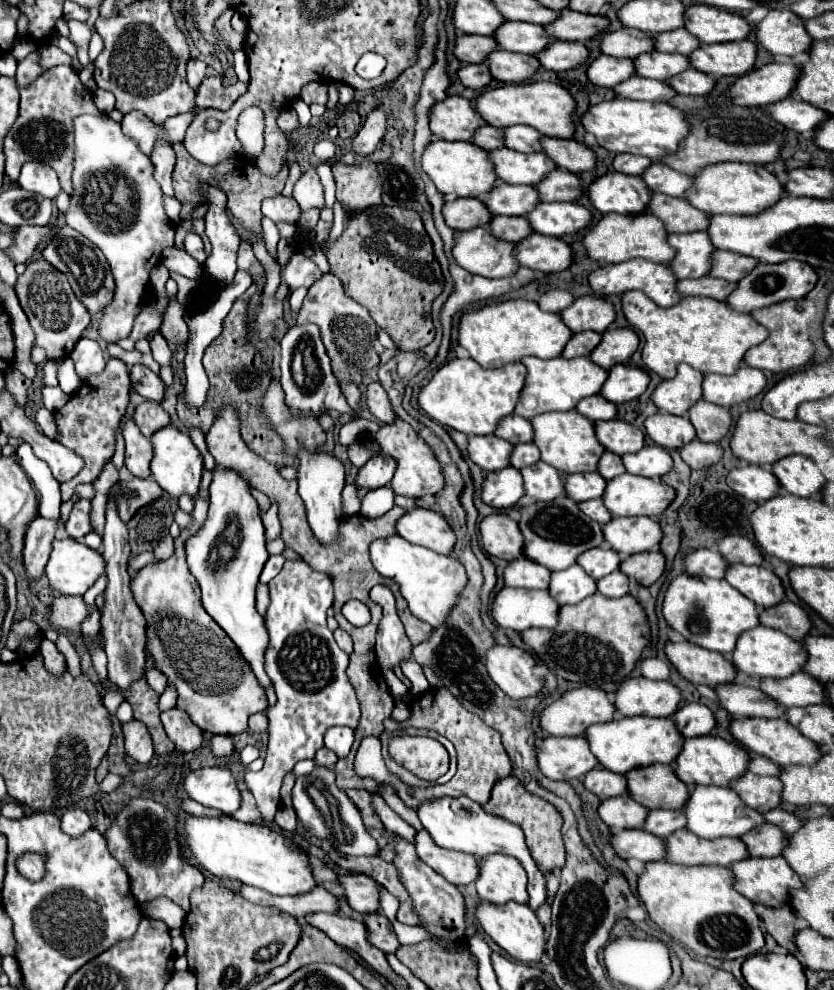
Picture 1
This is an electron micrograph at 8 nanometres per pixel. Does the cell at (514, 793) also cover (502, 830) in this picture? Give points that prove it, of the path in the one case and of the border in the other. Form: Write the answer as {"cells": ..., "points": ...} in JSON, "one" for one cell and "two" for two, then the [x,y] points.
{"cells":"two","points":[[483,806],[488,813],[501,817],[503,820],[514,823],[514,825],[522,828],[526,845],[532,857]]}

